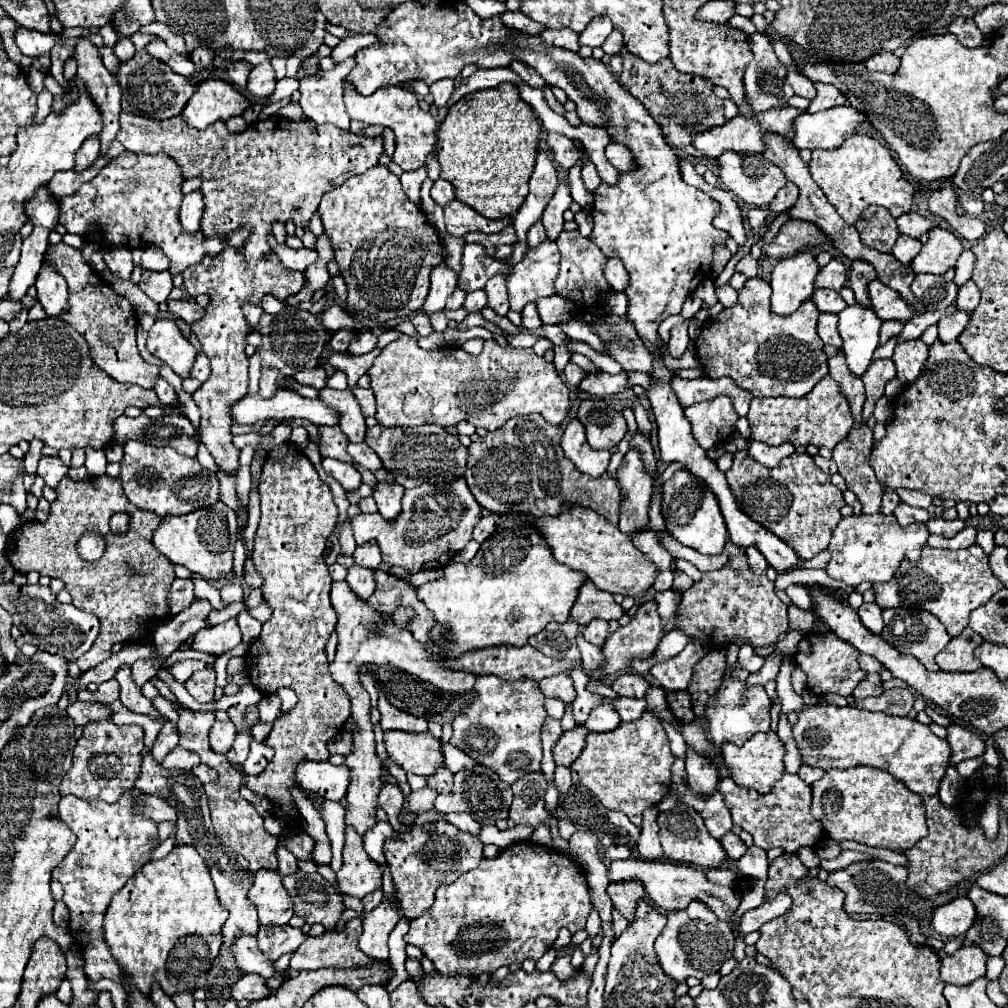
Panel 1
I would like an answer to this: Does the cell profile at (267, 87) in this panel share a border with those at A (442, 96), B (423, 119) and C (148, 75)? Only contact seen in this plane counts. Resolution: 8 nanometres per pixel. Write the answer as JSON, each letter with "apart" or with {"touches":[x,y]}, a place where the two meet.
{"A":"apart","B":"apart","C":"apart"}

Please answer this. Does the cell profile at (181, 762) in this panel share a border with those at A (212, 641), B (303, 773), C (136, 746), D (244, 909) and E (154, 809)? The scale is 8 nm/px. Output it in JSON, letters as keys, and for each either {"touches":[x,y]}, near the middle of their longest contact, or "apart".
{"A":"apart","B":"apart","C":"apart","D":{"touches":[165,767]},"E":"apart"}

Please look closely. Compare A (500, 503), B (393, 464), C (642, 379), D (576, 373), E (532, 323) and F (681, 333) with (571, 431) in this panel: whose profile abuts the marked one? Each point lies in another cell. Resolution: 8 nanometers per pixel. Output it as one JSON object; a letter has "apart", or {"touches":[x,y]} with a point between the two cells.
{"A":{"touches":[573,462]},"B":"apart","C":"apart","D":"apart","E":"apart","F":"apart"}

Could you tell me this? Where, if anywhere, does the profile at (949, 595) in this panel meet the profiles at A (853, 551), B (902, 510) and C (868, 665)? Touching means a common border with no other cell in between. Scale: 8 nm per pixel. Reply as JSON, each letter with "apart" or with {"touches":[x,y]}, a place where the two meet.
{"A":{"touches":[899,565]},"B":"apart","C":"apart"}

